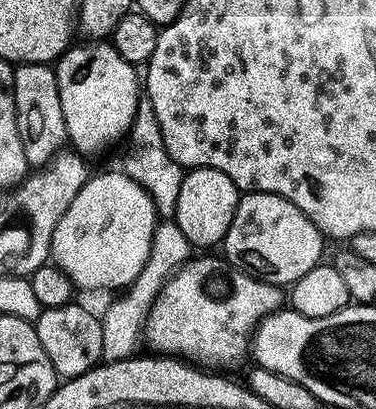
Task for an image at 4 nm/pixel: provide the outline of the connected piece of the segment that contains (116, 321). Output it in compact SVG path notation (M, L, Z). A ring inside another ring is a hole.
M164 219L155 227L153 233L152 249L149 250L148 261L136 279L127 288L125 293L114 300L101 314L101 333L103 344L101 346L102 359L110 362L114 359L130 358L137 352L148 312L159 295L160 289L174 271L178 270L187 259L191 258L192 245L181 232L180 227L172 219Z

